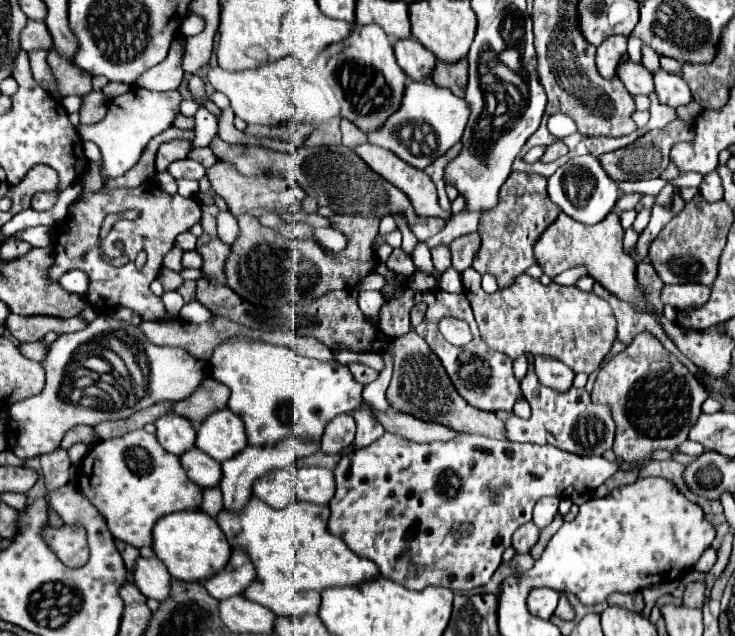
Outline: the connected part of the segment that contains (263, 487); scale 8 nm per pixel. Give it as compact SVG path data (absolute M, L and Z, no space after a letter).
M272 470L256 480L254 496L272 508L286 508L294 496L294 478L288 470Z

